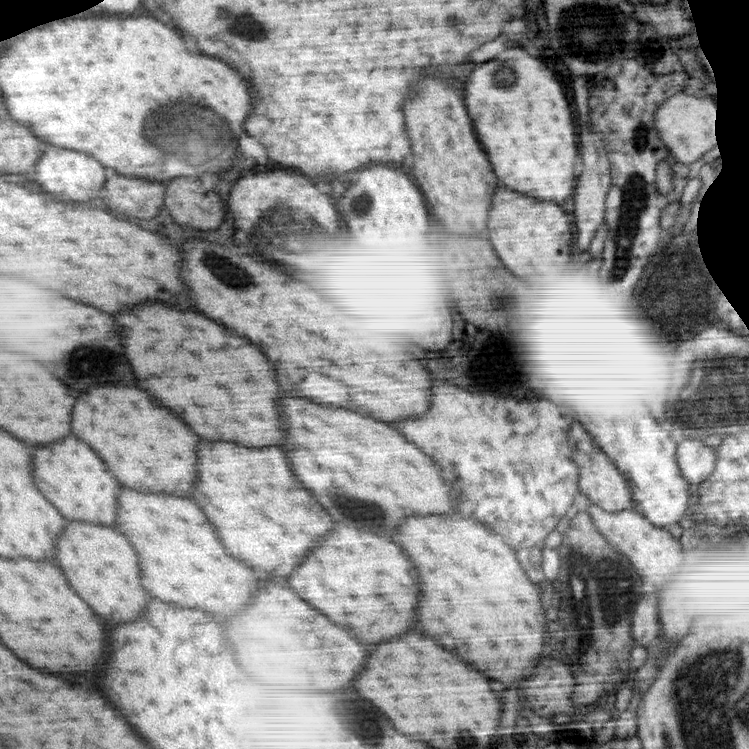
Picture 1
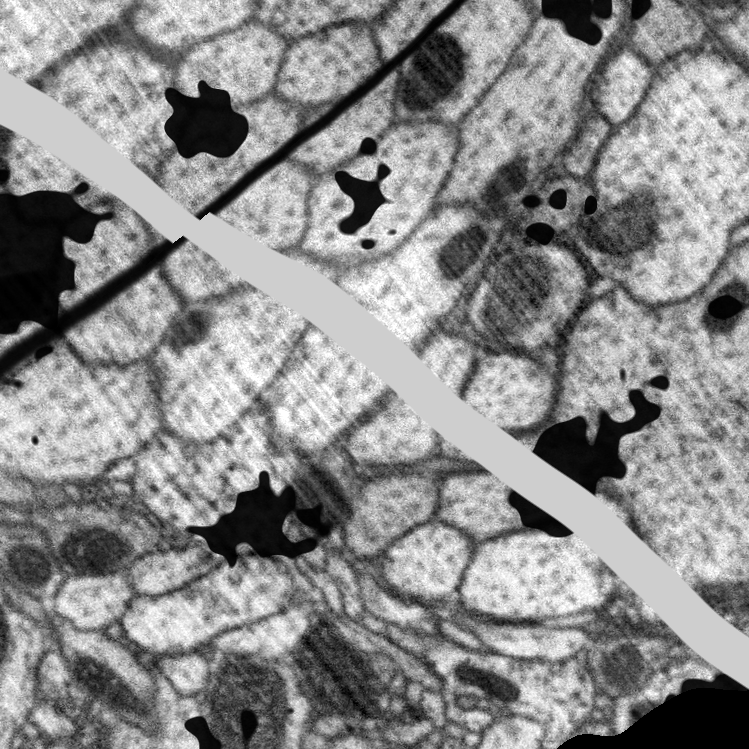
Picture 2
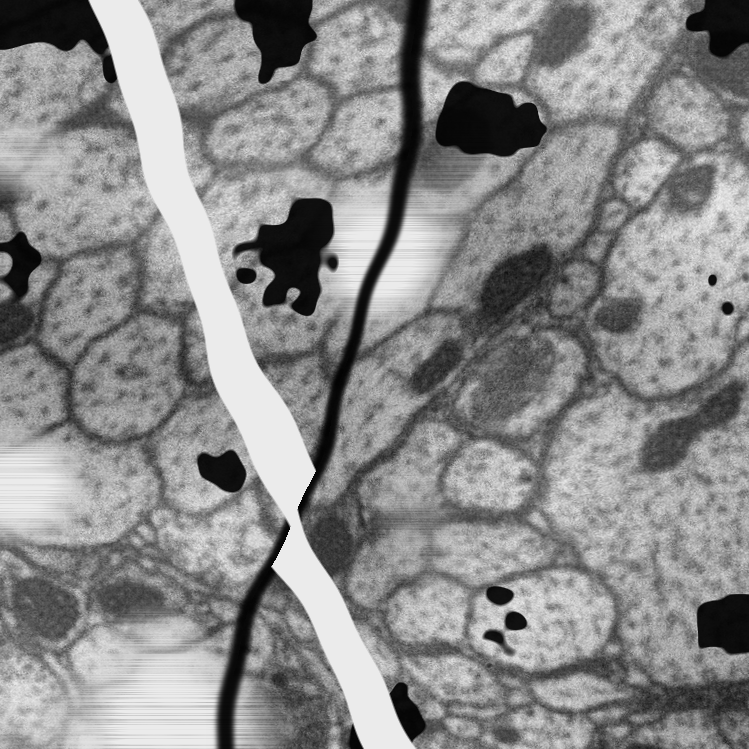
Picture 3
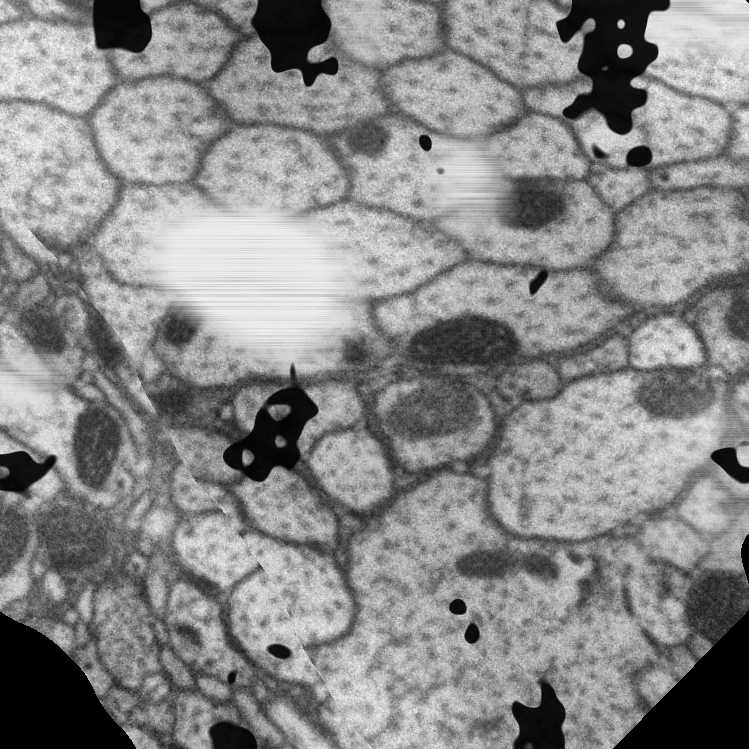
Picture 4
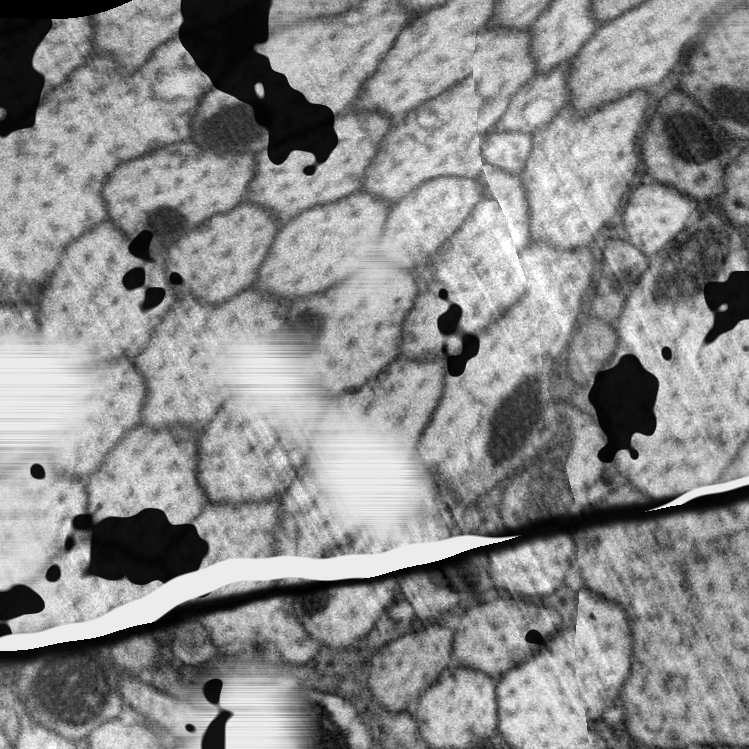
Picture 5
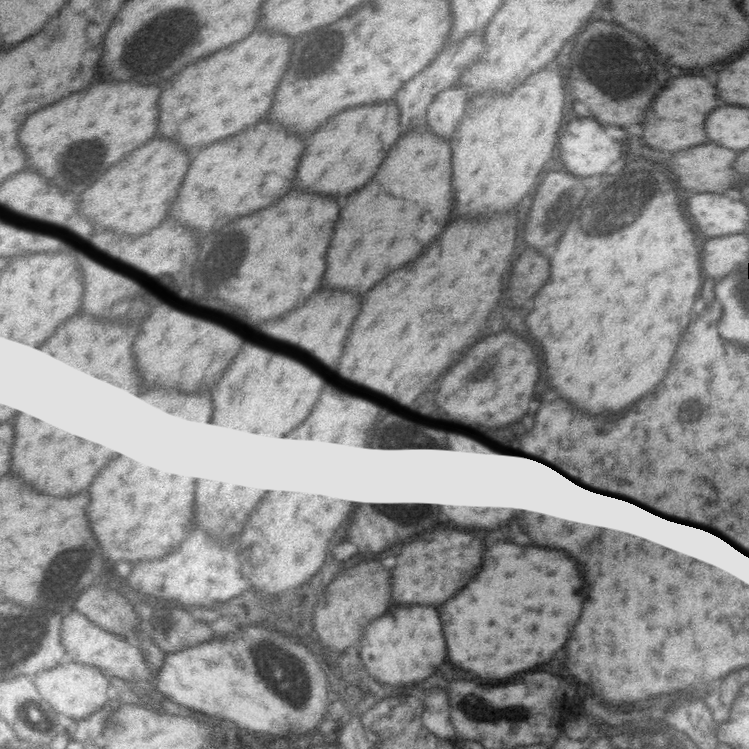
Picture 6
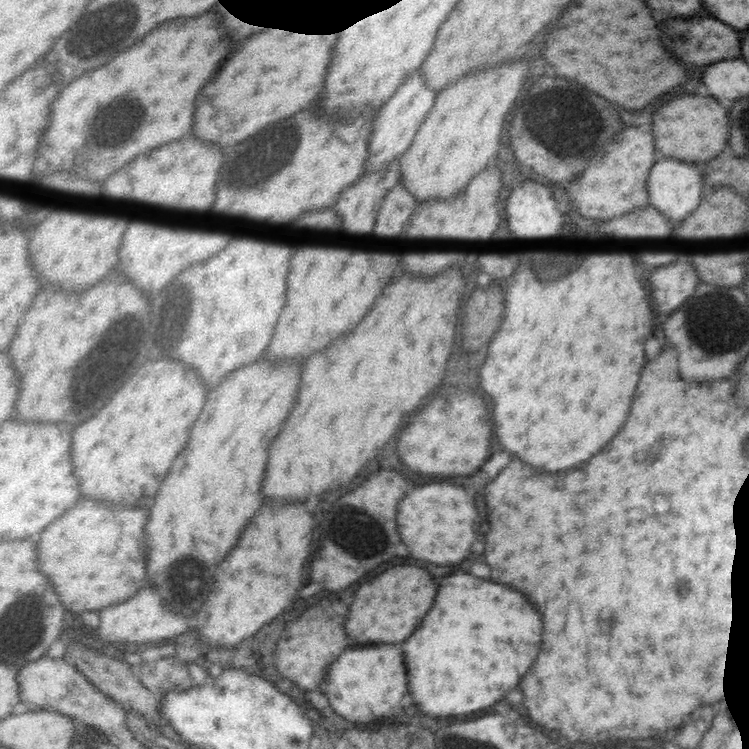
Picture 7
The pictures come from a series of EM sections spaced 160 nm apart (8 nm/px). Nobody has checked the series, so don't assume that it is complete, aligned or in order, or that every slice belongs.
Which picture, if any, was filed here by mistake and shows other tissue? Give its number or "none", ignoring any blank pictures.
none

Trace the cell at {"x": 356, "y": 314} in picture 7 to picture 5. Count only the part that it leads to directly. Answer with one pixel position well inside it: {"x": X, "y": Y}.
{"x": 491, "y": 262}

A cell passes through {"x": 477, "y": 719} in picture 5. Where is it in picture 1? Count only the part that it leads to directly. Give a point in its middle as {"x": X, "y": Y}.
{"x": 533, "y": 239}

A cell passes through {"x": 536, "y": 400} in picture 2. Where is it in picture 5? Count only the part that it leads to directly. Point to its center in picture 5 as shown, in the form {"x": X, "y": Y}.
{"x": 528, "y": 554}

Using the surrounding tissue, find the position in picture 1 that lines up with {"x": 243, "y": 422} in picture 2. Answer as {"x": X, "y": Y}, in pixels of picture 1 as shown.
{"x": 455, "y": 454}

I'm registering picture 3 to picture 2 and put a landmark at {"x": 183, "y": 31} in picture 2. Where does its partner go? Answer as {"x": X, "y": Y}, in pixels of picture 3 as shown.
{"x": 243, "y": 71}

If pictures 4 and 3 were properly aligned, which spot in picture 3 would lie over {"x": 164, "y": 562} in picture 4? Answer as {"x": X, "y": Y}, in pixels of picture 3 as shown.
{"x": 396, "y": 668}

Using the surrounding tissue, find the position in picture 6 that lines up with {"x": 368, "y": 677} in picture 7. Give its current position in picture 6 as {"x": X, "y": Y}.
{"x": 399, "y": 648}

